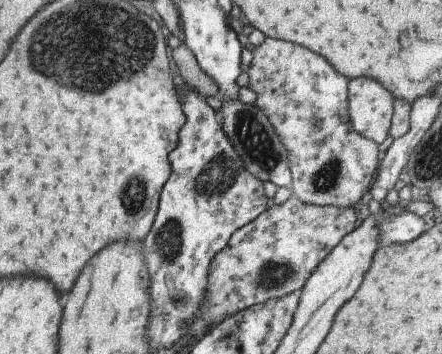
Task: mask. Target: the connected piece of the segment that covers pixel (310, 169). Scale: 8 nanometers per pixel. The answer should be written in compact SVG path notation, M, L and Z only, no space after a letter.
M264 38L251 50L247 87L256 93L253 105L262 111L287 152L291 174L290 191L300 202L311 205L352 207L360 200L378 166L379 146L358 134L350 124L347 109L348 80L322 56L282 40Z

